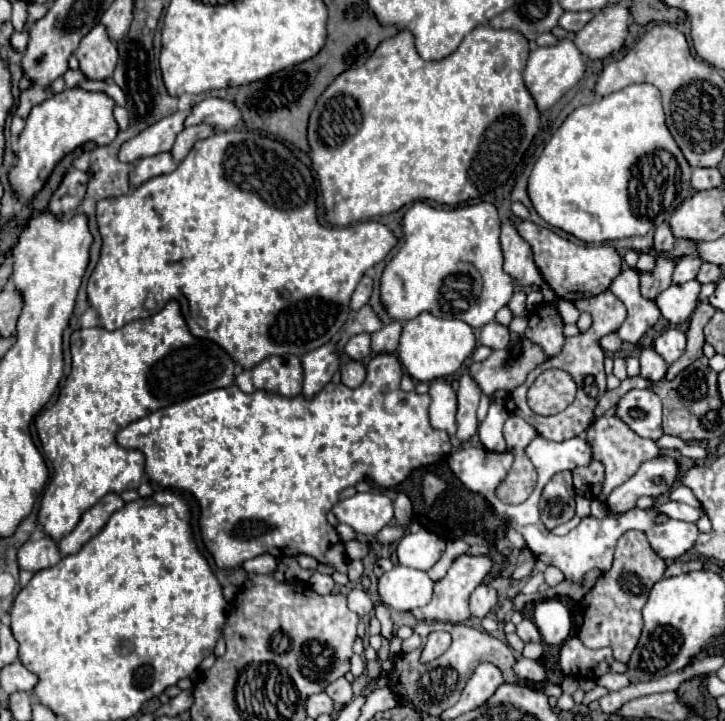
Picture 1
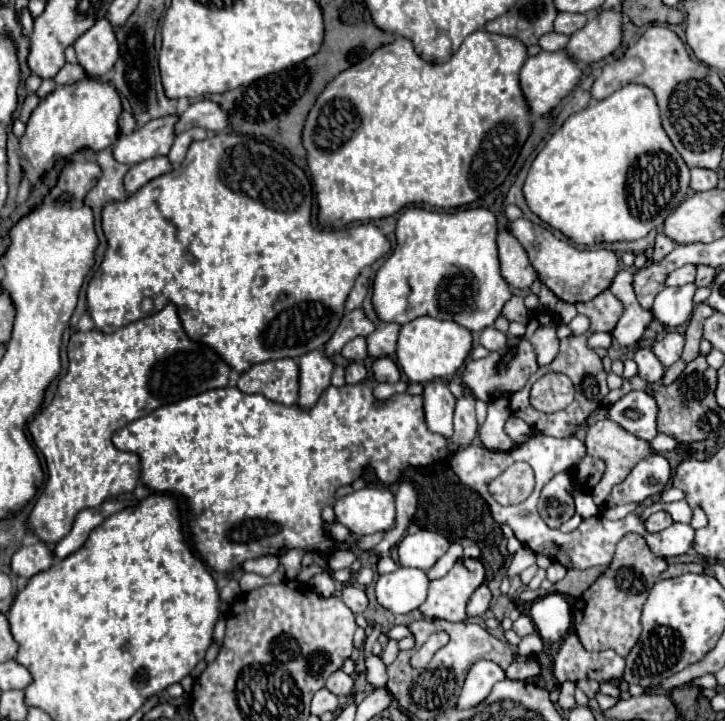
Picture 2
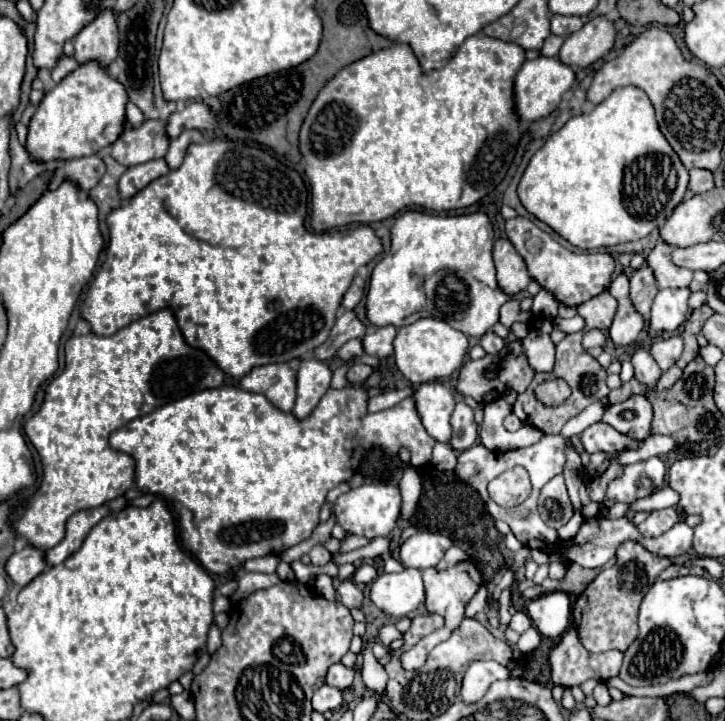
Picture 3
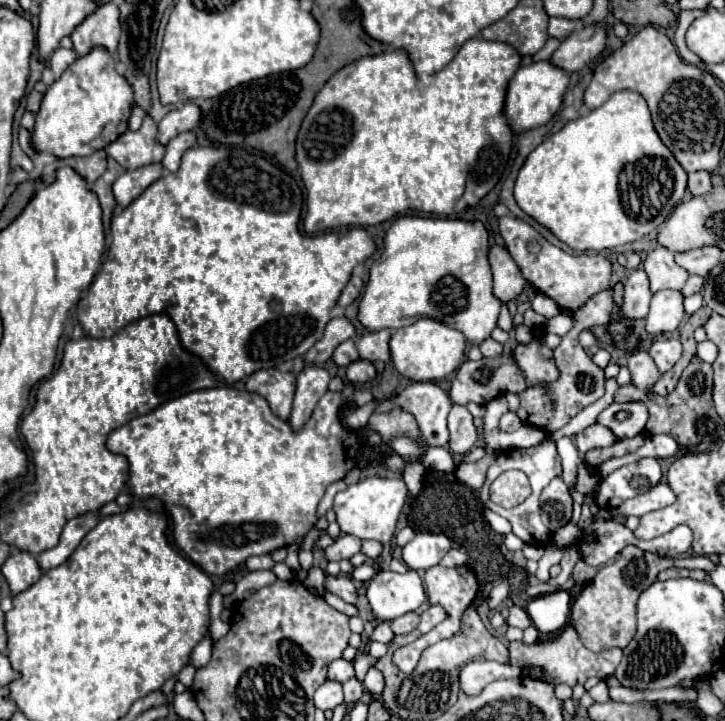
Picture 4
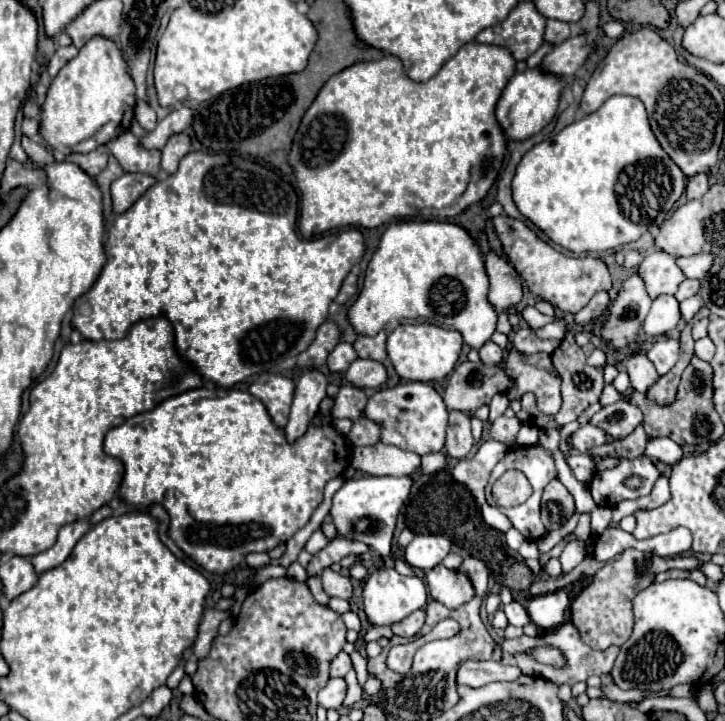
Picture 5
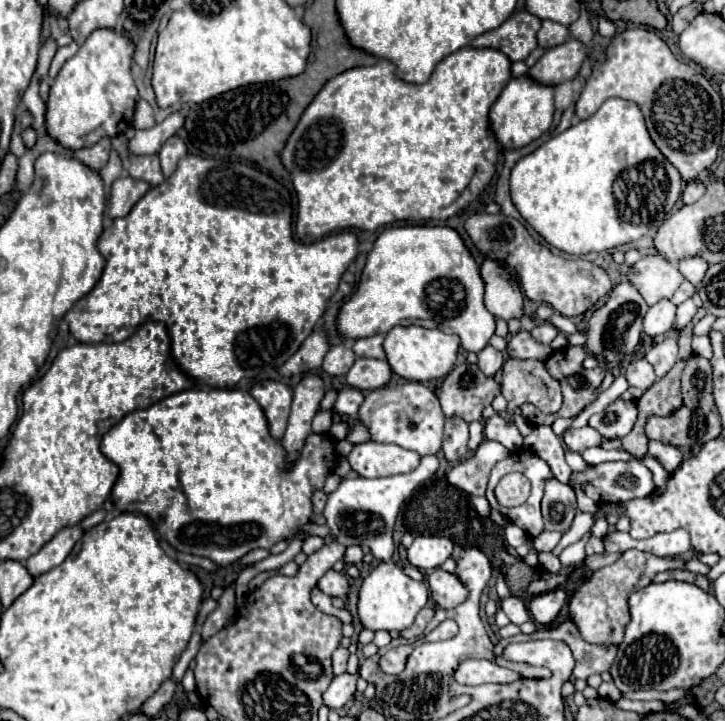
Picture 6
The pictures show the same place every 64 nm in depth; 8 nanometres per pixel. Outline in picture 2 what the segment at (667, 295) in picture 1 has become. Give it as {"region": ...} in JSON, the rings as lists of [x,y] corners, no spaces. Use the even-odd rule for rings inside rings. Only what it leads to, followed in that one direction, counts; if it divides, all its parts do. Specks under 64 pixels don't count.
{"region":[[[686,284],[680,288],[664,288],[652,306],[654,320],[666,328],[676,328],[684,324],[692,314],[692,296],[696,292],[694,284]]]}

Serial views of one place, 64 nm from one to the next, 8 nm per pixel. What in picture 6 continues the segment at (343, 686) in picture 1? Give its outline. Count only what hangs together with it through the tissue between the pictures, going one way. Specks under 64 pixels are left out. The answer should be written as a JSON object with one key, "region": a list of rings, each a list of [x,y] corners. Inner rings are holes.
{"region":[[[338,646],[338,650],[332,654],[332,664],[334,664],[336,676],[346,672],[346,662],[348,662],[348,650],[344,646]]]}

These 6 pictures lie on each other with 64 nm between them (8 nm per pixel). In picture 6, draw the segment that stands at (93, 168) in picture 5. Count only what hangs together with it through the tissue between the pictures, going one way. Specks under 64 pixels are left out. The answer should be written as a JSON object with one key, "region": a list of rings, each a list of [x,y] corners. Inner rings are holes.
{"region":[[[104,136],[102,140],[98,140],[94,146],[88,148],[80,148],[74,152],[74,158],[78,158],[80,162],[84,162],[86,166],[100,170],[106,162],[108,162],[108,154],[112,150],[112,138]]]}

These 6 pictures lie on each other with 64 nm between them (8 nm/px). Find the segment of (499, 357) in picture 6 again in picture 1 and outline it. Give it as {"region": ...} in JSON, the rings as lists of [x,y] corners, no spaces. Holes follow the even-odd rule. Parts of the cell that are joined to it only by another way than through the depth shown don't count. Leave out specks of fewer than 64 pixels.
{"region":[[[490,322],[482,328],[482,334],[480,334],[482,346],[488,346],[492,350],[500,350],[500,348],[506,348],[508,342],[510,342],[510,332],[506,326],[500,326],[498,322]]]}

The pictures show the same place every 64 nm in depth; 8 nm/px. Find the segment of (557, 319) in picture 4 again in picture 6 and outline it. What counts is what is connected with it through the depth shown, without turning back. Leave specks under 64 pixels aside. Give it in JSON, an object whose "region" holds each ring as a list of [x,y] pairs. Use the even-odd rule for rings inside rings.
{"region":[[[538,324],[538,326],[534,326],[534,328],[530,330],[530,334],[532,334],[532,338],[534,338],[536,342],[540,342],[540,344],[550,344],[550,342],[554,340],[554,336],[558,334],[558,330],[556,330],[552,324]]]}

